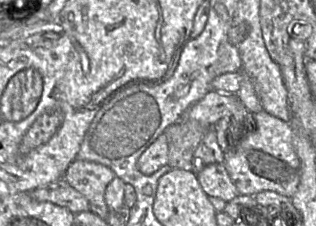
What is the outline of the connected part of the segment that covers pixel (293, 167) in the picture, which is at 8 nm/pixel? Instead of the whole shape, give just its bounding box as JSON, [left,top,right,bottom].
[224,109,300,197]

